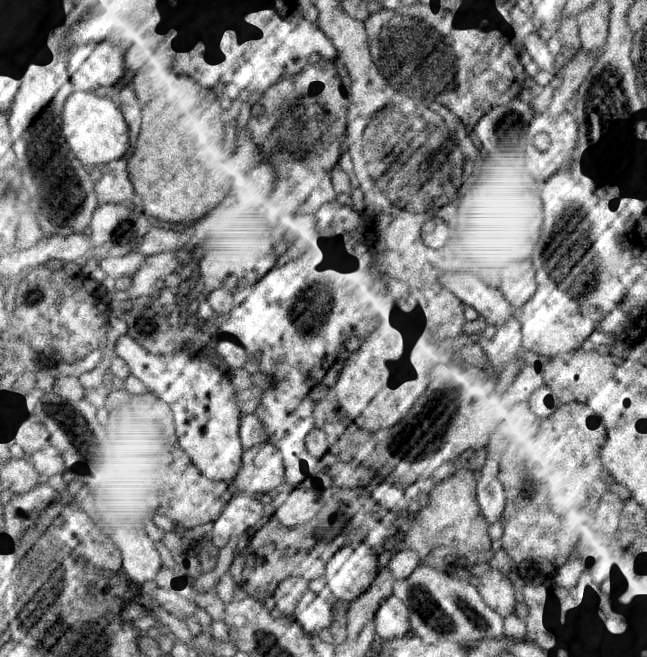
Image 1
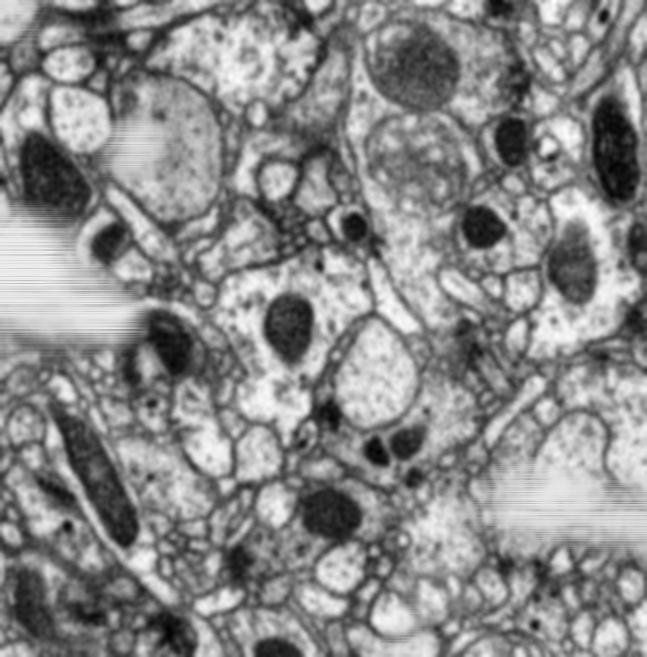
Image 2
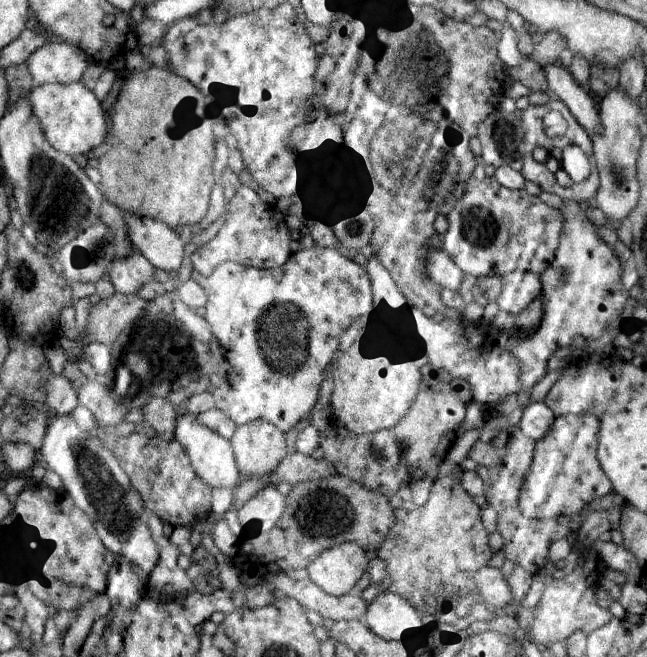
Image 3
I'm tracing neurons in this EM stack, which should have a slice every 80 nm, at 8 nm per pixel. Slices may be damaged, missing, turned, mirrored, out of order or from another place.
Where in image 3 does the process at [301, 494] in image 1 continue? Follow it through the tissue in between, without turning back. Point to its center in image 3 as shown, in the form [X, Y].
[265, 511]

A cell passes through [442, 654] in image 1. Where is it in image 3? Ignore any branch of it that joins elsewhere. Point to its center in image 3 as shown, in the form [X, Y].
[370, 649]

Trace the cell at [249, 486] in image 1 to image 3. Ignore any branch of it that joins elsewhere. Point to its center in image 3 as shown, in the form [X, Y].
[259, 447]

